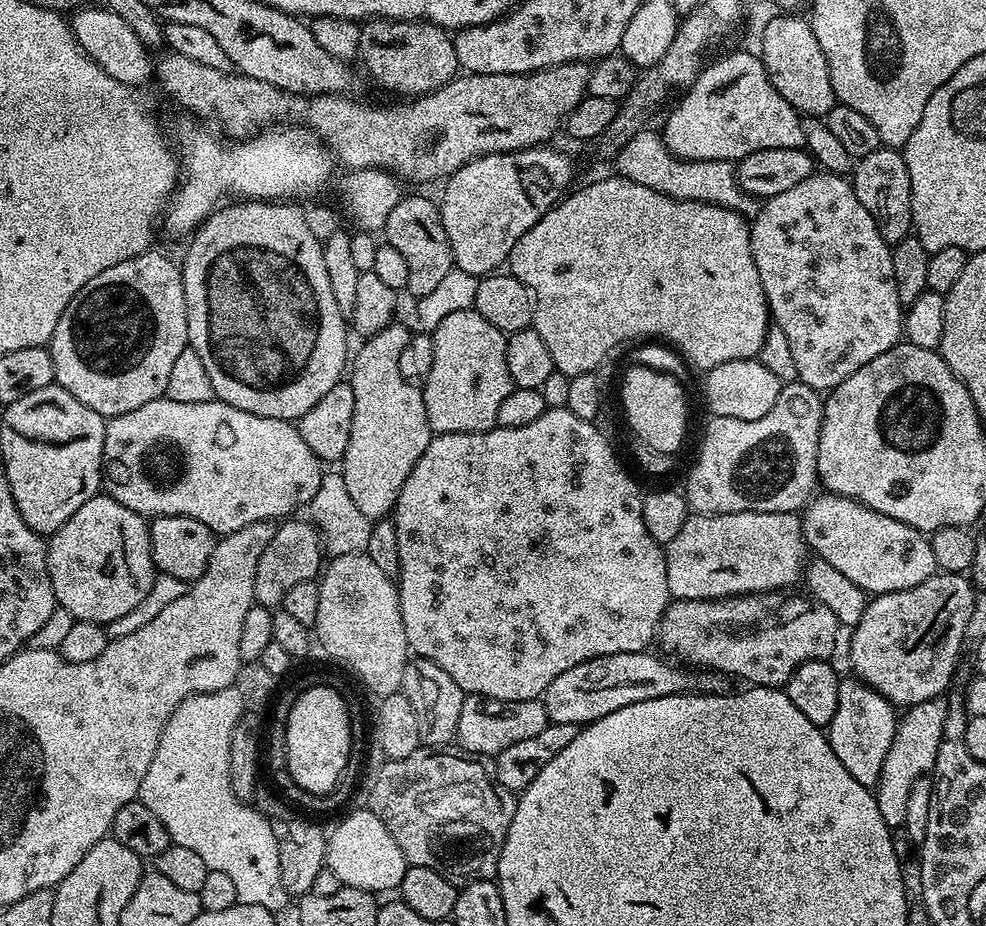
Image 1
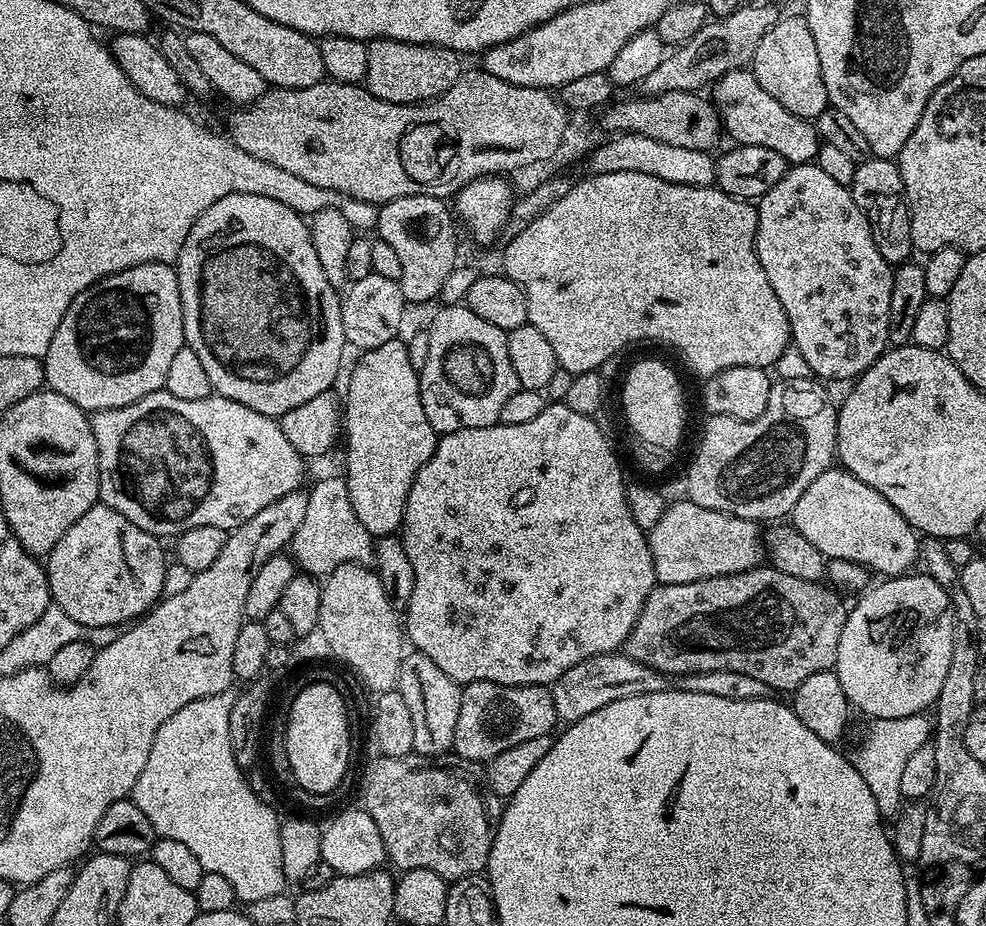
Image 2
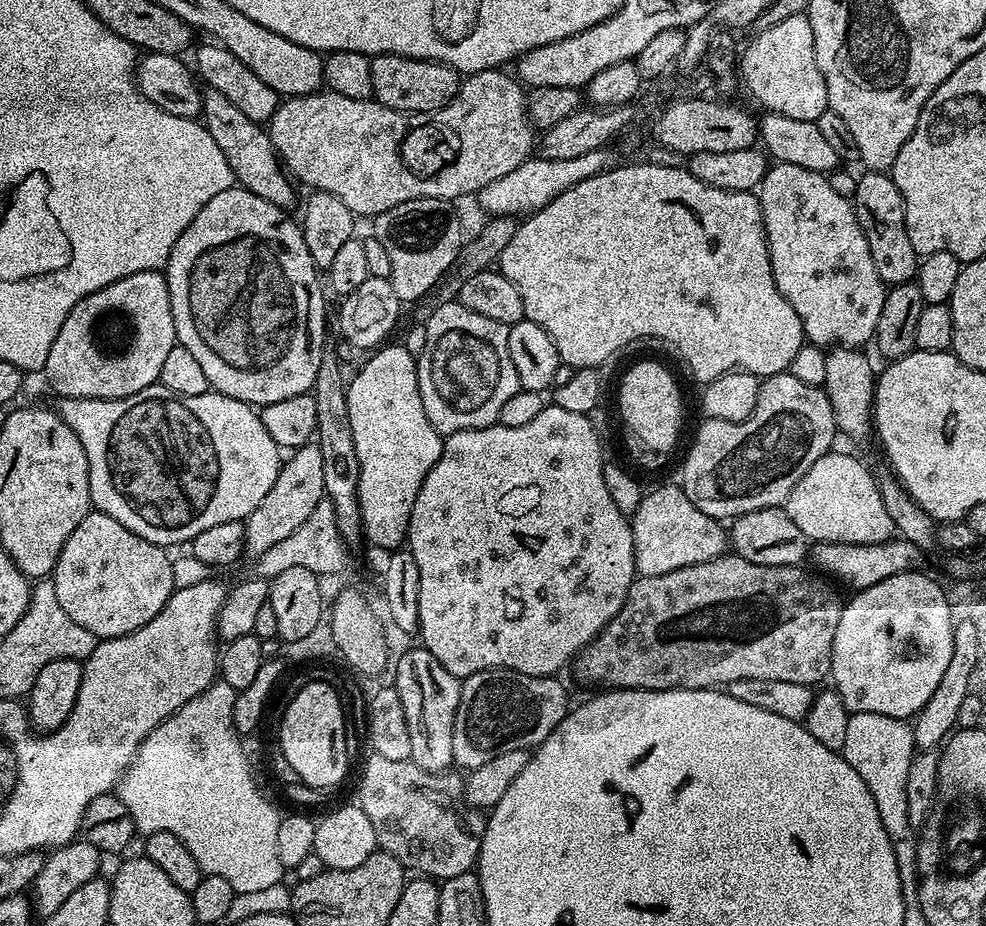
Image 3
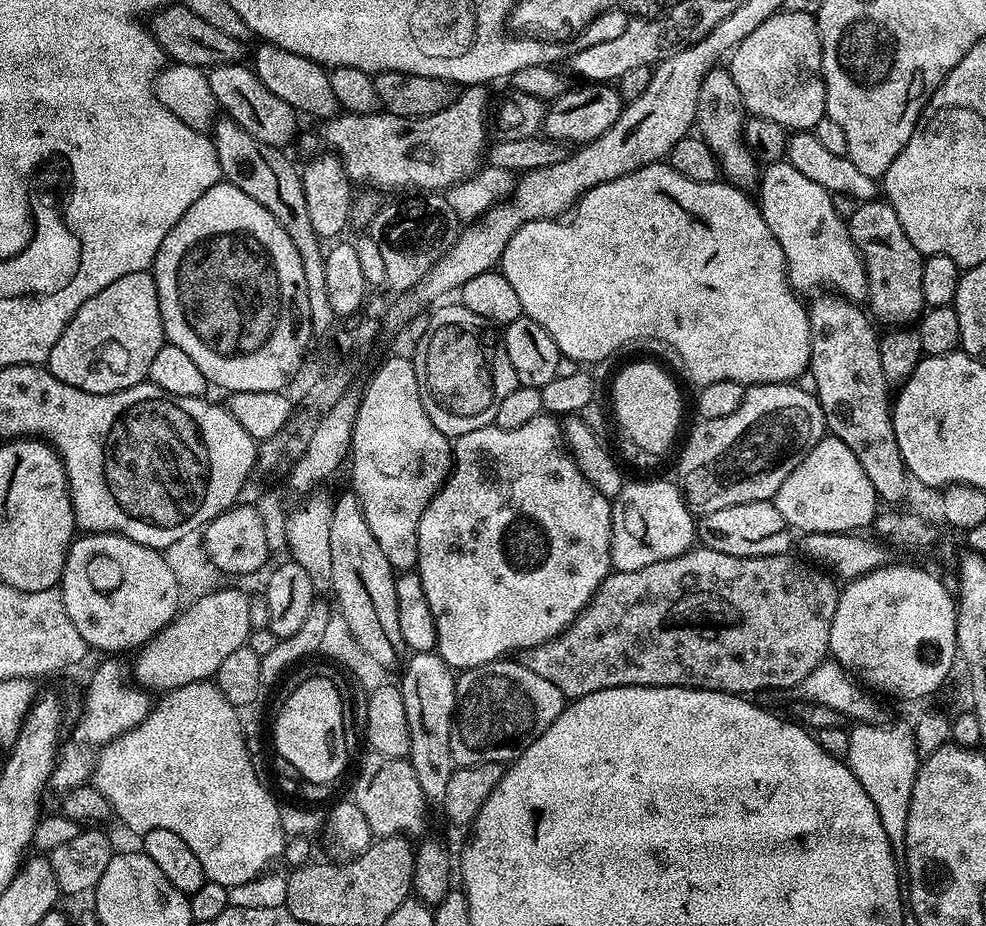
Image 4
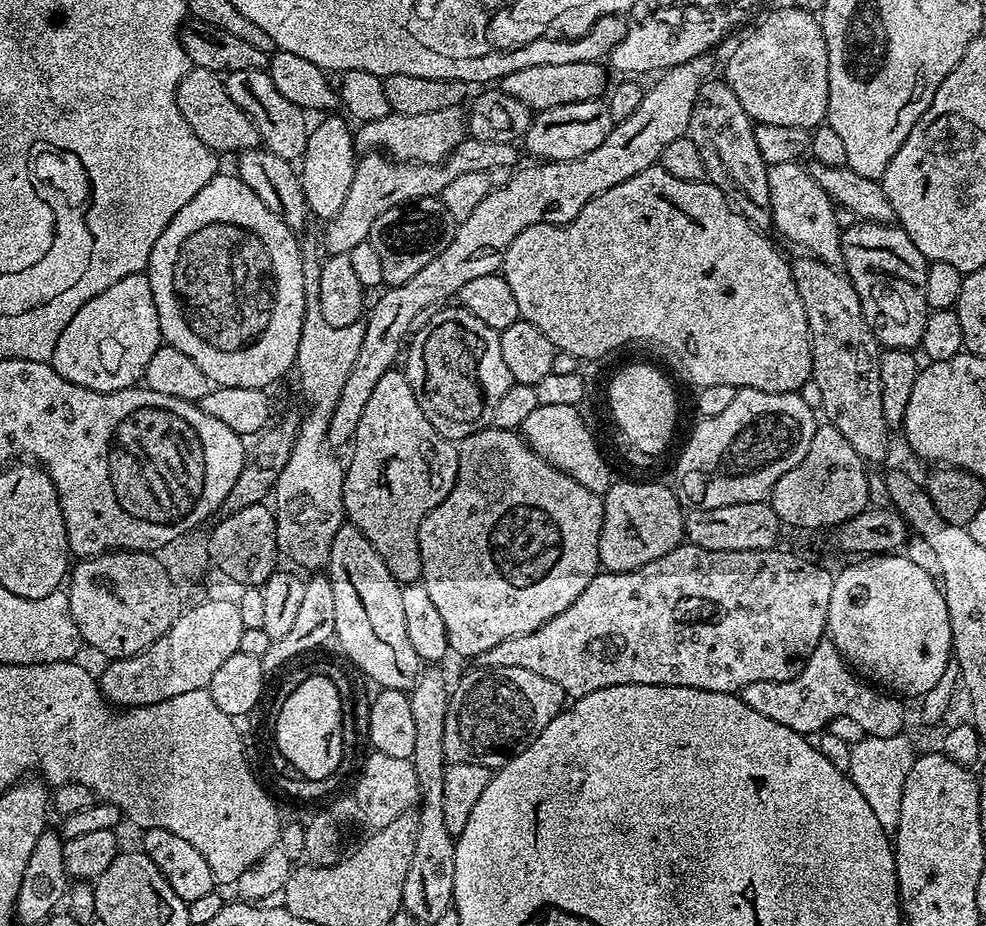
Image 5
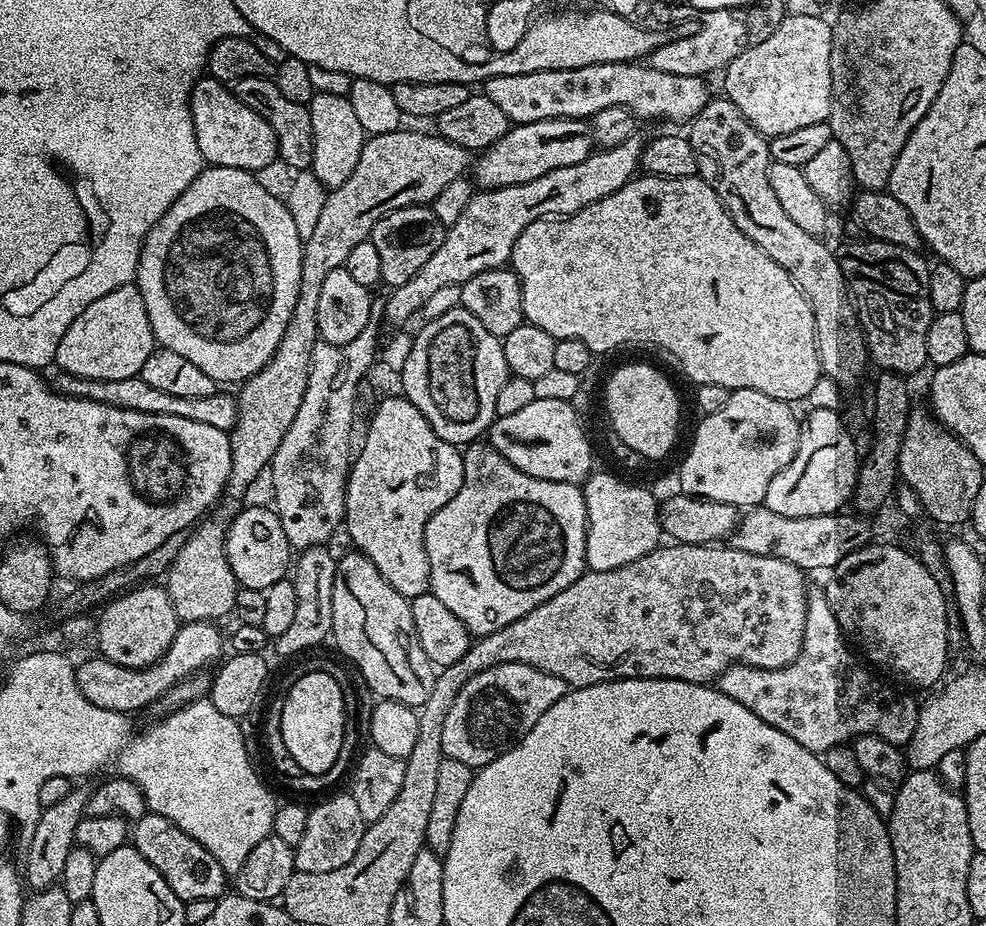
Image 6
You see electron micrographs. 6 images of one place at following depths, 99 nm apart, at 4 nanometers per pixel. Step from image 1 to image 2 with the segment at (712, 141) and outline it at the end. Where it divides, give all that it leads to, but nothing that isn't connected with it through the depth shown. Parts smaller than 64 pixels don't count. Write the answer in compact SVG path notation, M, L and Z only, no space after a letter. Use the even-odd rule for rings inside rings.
M741 70L726 74L716 81L711 92L723 131L727 135L729 132L736 144L766 146L766 150L778 150L778 154L782 154L782 158L786 158L789 165L810 164L815 161L822 143L815 123L804 120L798 114L790 114L790 110L786 110L782 102L770 98L770 94L766 94L766 90L758 86L756 75L752 71Z

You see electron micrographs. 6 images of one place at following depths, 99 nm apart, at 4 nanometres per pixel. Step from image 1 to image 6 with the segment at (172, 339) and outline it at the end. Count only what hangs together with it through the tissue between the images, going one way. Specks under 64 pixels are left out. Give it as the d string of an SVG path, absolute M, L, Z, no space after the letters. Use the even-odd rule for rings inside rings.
M135 283L118 286L102 298L94 298L74 322L70 330L62 334L54 361L55 367L71 376L94 378L95 380L117 380L139 376L146 358L150 358L153 348L157 347L156 339L146 314L146 304Z

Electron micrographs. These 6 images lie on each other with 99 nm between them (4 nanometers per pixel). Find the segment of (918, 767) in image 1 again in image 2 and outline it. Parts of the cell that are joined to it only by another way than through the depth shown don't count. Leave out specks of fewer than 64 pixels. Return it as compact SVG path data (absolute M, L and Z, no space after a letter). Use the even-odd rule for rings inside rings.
M921 714L906 718L877 720L871 726L873 728L865 734L860 749L857 750L856 756L854 755L854 763L858 774L862 774L862 779L866 781L870 794L874 794L874 802L878 802L881 817L892 818L902 808L899 788L902 770L905 769L910 756L921 749L924 744L929 743L934 724L927 715Z

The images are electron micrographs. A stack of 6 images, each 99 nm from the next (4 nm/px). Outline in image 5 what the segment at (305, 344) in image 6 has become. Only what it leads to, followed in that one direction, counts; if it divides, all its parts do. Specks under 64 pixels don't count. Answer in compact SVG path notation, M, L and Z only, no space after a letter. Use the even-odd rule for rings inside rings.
M471 138L464 139L445 160L440 161L438 164L401 162L375 150L369 151L367 154L361 155L356 161L354 182L350 182L350 190L346 193L346 202L342 202L342 208L338 210L338 214L334 214L334 218L327 221L325 228L328 229L324 232L324 240L322 239L323 247L326 249L328 256L346 256L350 250L354 250L354 246L358 246L368 238L370 226L374 226L374 221L378 218L378 214L386 214L386 210L413 203L422 199L423 196L439 197L440 192L446 190L446 186L450 186L450 182L454 182L454 178L458 178L461 174L474 174L475 172L495 174L499 168L515 169L521 163L521 161L519 162L520 156L522 157L522 152L516 144L482 142Z

